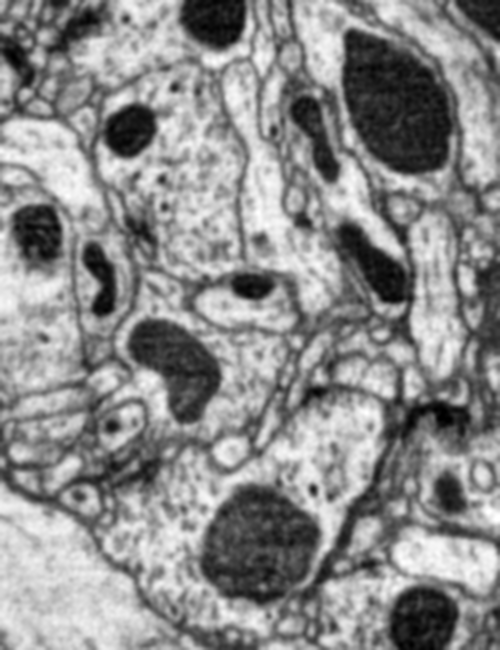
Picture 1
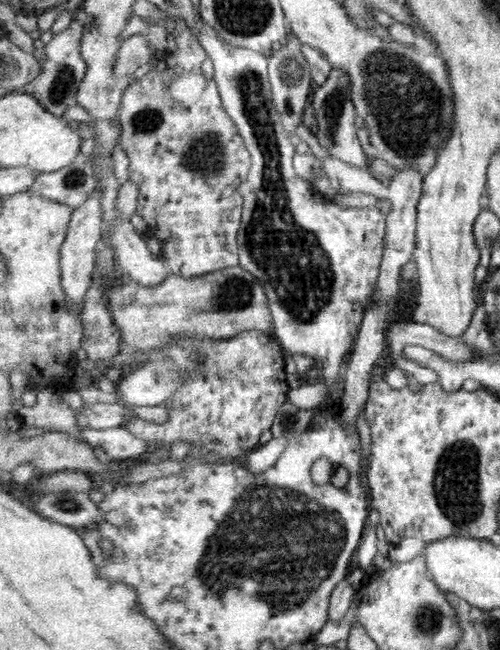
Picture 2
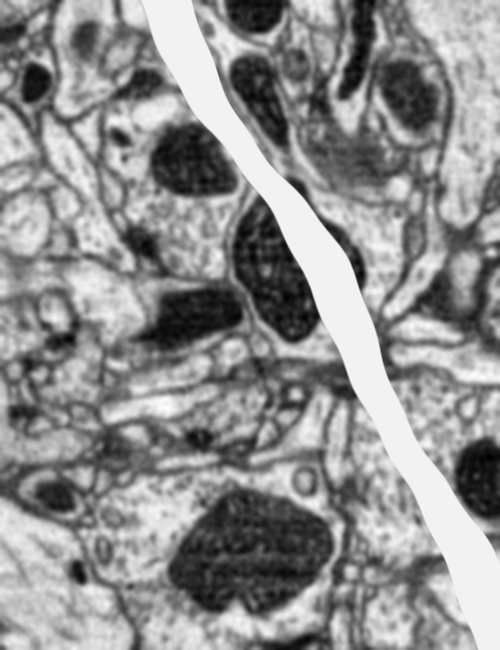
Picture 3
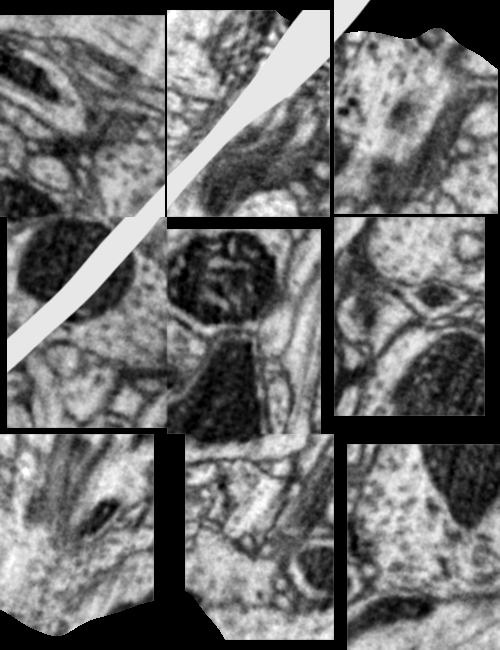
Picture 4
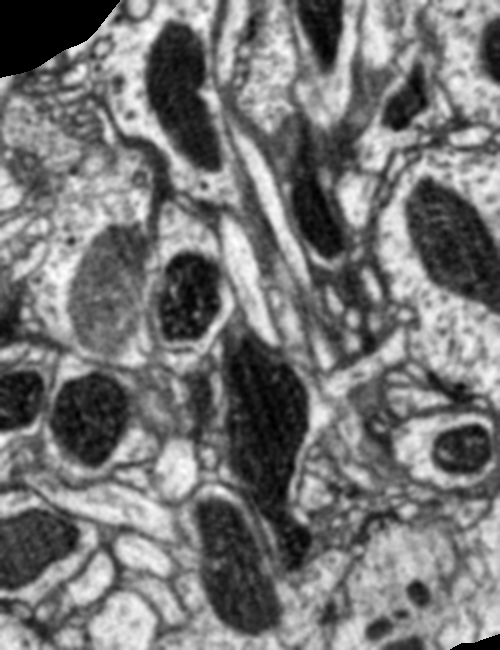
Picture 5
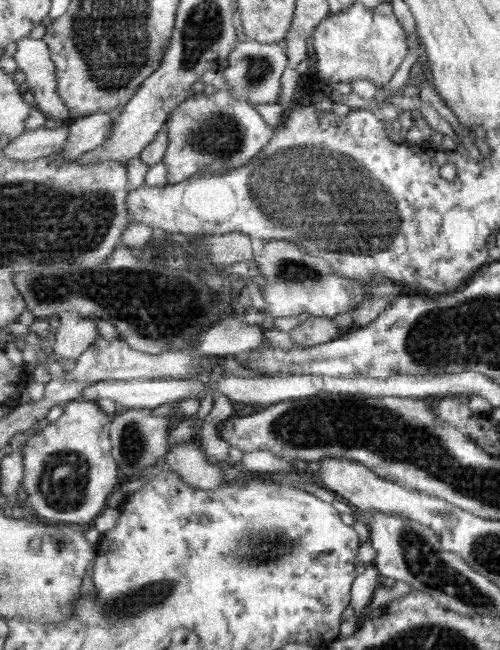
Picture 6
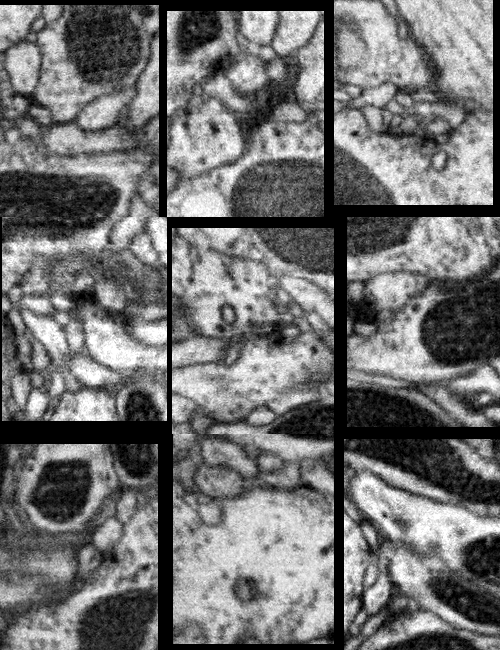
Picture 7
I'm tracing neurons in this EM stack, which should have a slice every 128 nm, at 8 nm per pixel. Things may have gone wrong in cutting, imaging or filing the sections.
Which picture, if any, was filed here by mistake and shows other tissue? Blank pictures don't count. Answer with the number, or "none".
none

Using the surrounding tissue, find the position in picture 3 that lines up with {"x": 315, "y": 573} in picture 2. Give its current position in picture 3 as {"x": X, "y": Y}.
{"x": 295, "y": 577}

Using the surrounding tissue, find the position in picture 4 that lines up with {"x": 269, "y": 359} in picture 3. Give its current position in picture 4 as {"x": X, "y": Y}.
{"x": 293, "y": 336}

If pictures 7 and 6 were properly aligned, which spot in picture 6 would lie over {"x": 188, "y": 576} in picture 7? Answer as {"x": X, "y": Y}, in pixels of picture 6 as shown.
{"x": 182, "y": 587}

